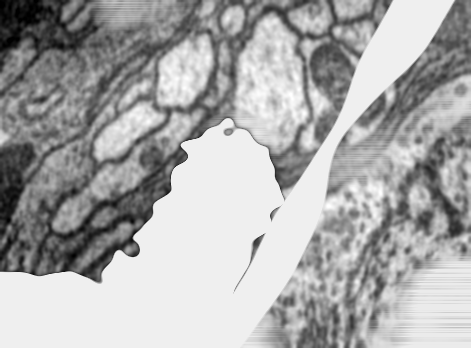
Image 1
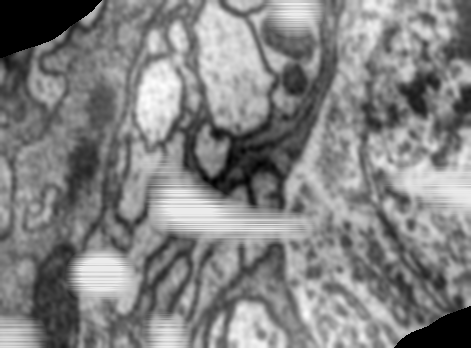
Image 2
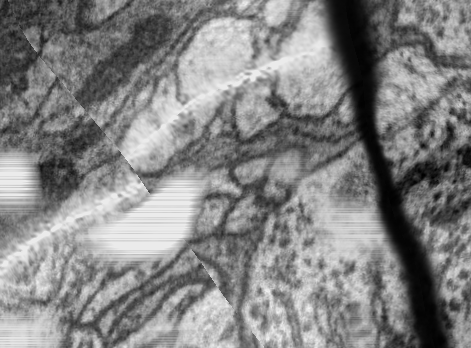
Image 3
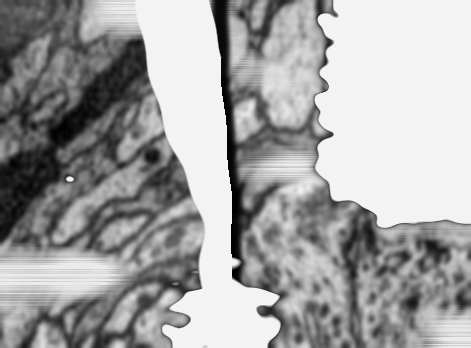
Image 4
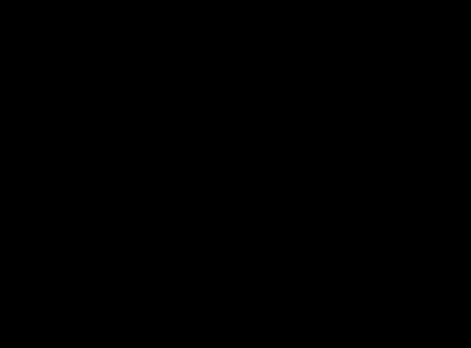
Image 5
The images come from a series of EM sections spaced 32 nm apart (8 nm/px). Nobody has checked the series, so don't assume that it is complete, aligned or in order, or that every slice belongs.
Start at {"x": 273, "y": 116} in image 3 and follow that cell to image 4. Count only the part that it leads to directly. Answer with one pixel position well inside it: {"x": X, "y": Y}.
{"x": 245, "y": 120}

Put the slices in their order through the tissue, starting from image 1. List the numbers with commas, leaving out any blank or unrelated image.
1, 2, 3, 4

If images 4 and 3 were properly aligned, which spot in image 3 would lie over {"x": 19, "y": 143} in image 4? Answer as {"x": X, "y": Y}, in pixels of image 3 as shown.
{"x": 35, "y": 152}

